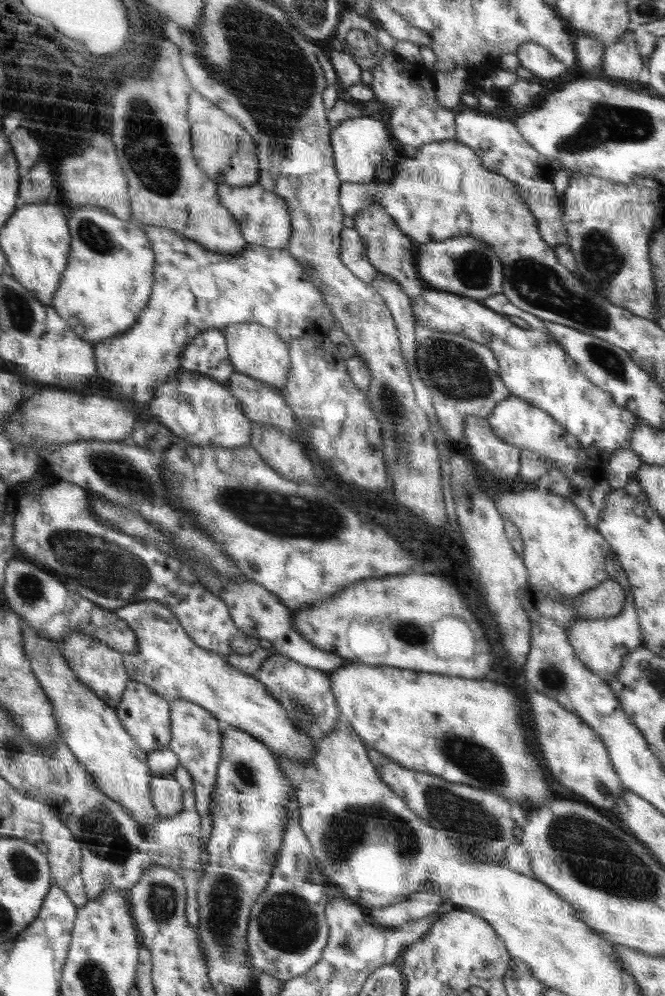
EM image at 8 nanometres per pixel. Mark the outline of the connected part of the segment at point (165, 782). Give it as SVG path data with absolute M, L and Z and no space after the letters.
M155 776L151 779L151 796L160 817L170 817L182 810L182 787L170 776Z

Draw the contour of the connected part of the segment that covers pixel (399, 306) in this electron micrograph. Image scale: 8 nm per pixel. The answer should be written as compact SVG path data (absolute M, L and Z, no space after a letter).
M377 272L376 278L371 284L376 289L376 292L380 294L384 304L386 304L393 316L407 372L416 372L414 356L416 356L418 342L414 335L414 315L412 315L408 294L390 276L380 274L380 272Z

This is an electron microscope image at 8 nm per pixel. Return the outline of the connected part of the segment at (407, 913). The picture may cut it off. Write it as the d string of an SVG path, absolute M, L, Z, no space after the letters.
M429 886L412 893L408 900L396 904L365 911L370 923L384 929L395 929L412 920L420 920L440 910L442 895L436 893L436 886Z

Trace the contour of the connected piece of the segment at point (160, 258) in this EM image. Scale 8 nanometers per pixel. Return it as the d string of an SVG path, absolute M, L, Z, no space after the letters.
M142 225L144 227L144 232L148 232L148 236L152 236L152 244L156 244L156 292L152 292L152 300L148 303L148 307L143 310L143 314L139 316L138 322L135 326L132 326L131 330L128 332L118 335L118 337L112 337L111 339L104 339L101 342L96 343L95 346L95 356L98 361L98 368L100 376L102 377L102 383L108 387L108 390L113 392L113 394L118 394L124 396L126 399L132 399L132 402L136 403L136 406L144 406L145 404L150 404L151 400L156 396L156 389L170 377L170 375L176 371L176 369L181 366L182 353L186 345L192 341L192 337L200 335L202 331L208 329L218 329L224 330L230 324L234 323L258 323L281 336L282 340L286 341L288 339L296 339L304 335L312 335L321 332L325 333L334 328L336 319L332 317L328 305L324 303L322 299L322 291L314 285L310 277L302 268L300 263L296 262L296 257L292 256L288 249L272 249L266 248L262 245L248 243L244 247L244 251L236 255L220 255L208 251L206 247L200 246L200 243L196 243L184 235L178 235L176 231L168 227L161 227L156 225Z

